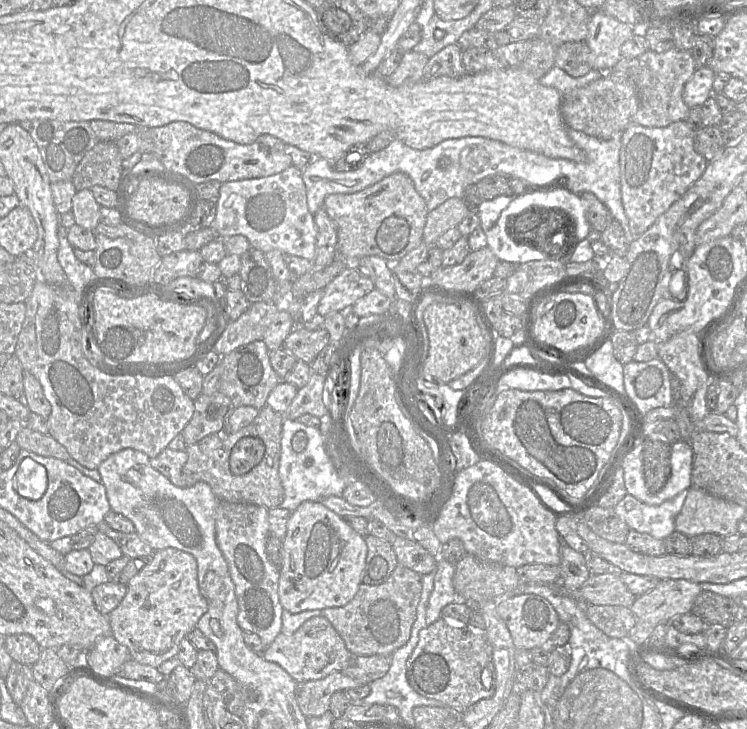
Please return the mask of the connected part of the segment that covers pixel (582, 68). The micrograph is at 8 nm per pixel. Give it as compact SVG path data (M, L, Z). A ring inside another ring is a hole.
M585 41L565 42L558 46L555 65L575 78L586 75L592 69L587 43Z

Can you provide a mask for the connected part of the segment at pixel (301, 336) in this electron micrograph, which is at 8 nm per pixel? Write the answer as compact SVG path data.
M296 325L282 347L298 360L311 364L327 344L329 344L329 334L326 329L309 330Z

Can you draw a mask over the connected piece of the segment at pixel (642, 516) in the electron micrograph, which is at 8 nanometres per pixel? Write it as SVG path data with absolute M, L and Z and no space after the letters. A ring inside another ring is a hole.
M688 489L659 505L648 505L628 494L614 507L630 529L664 540L675 531L675 519L686 500Z

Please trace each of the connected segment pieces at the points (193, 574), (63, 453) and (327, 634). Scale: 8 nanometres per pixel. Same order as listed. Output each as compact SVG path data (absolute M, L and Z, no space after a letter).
M175 548L154 551L150 561L127 584L127 592L120 604L107 616L113 637L127 647L130 658L154 668L176 656L183 638L196 628L200 617L208 610L206 599L198 587L196 559L189 553Z
M23 426L18 433L15 442L23 450L27 450L44 457L54 457L65 461L74 460L64 446L58 443L50 435L44 435L39 432L32 431Z
M324 616L309 619L292 635L279 633L265 648L262 656L266 661L281 666L297 684L320 680L334 672L342 672L350 659L356 657L348 651L343 639Z

